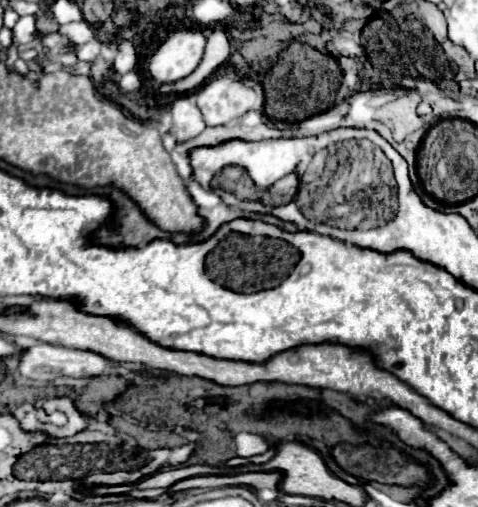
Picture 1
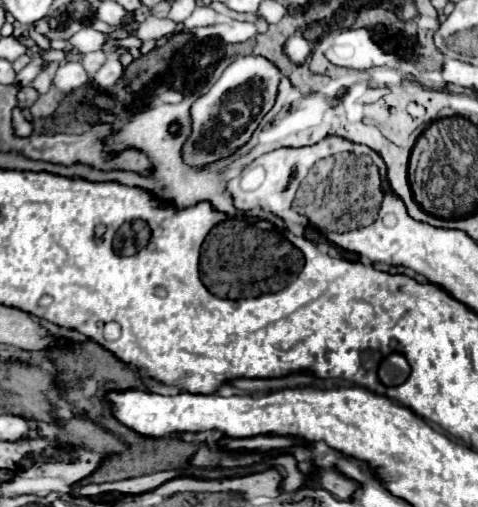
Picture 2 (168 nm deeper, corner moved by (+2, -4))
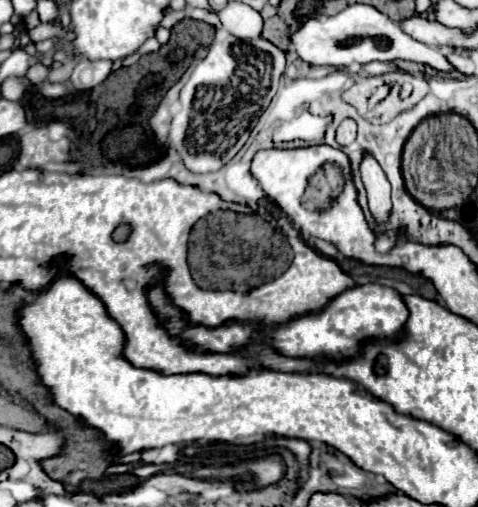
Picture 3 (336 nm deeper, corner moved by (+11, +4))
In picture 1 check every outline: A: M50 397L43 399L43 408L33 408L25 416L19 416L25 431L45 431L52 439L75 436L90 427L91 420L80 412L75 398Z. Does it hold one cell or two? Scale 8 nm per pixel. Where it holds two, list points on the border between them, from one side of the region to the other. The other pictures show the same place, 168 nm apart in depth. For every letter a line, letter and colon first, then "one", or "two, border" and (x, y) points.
A: one

